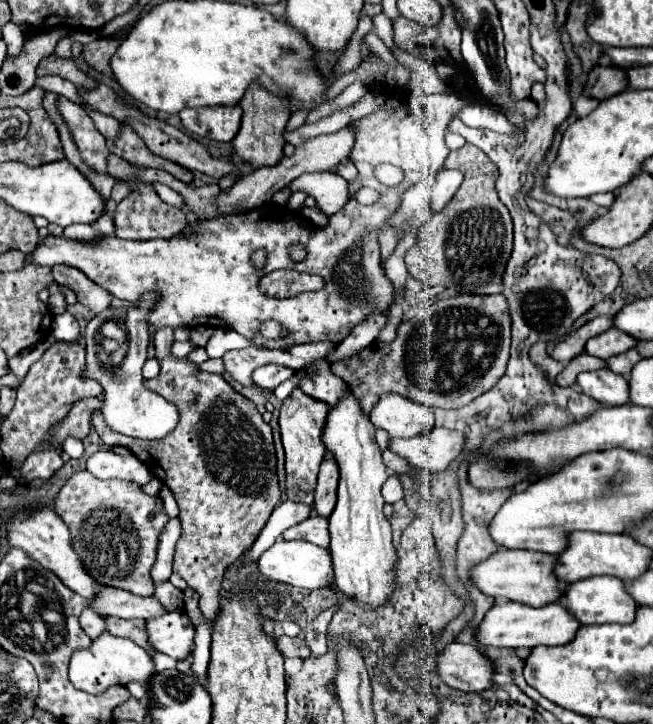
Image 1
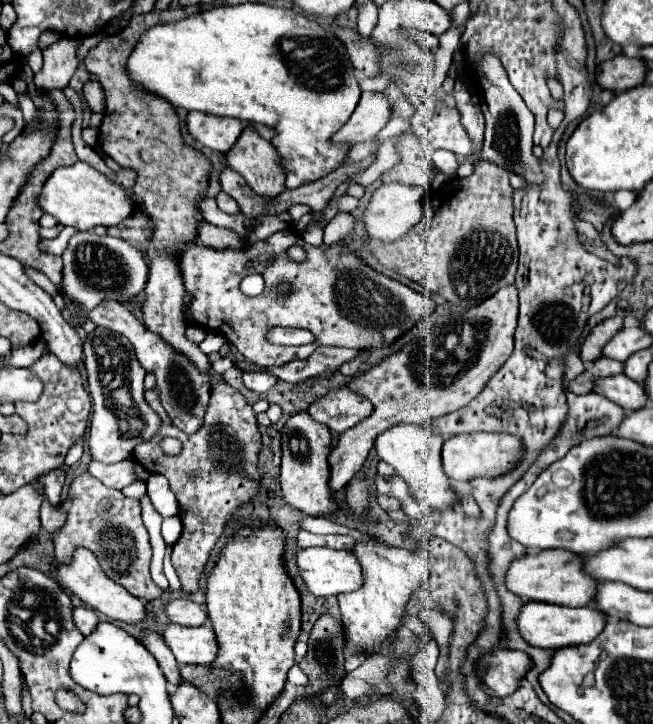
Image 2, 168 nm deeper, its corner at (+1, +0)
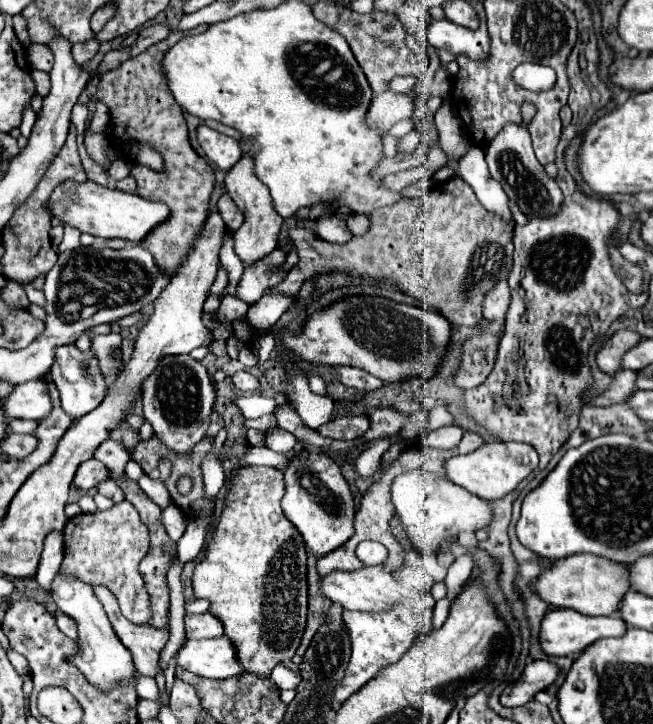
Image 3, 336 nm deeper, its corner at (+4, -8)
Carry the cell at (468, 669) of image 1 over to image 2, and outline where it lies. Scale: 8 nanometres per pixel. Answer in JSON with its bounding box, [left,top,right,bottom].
[477,650,531,696]

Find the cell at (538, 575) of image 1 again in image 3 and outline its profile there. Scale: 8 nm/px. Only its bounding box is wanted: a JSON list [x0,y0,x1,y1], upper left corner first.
[536,554,630,616]

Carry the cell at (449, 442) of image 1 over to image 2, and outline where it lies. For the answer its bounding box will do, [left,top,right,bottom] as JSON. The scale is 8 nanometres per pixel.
[441,432,521,480]

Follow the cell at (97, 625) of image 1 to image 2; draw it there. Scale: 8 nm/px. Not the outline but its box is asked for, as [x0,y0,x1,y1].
[73,606,99,636]

